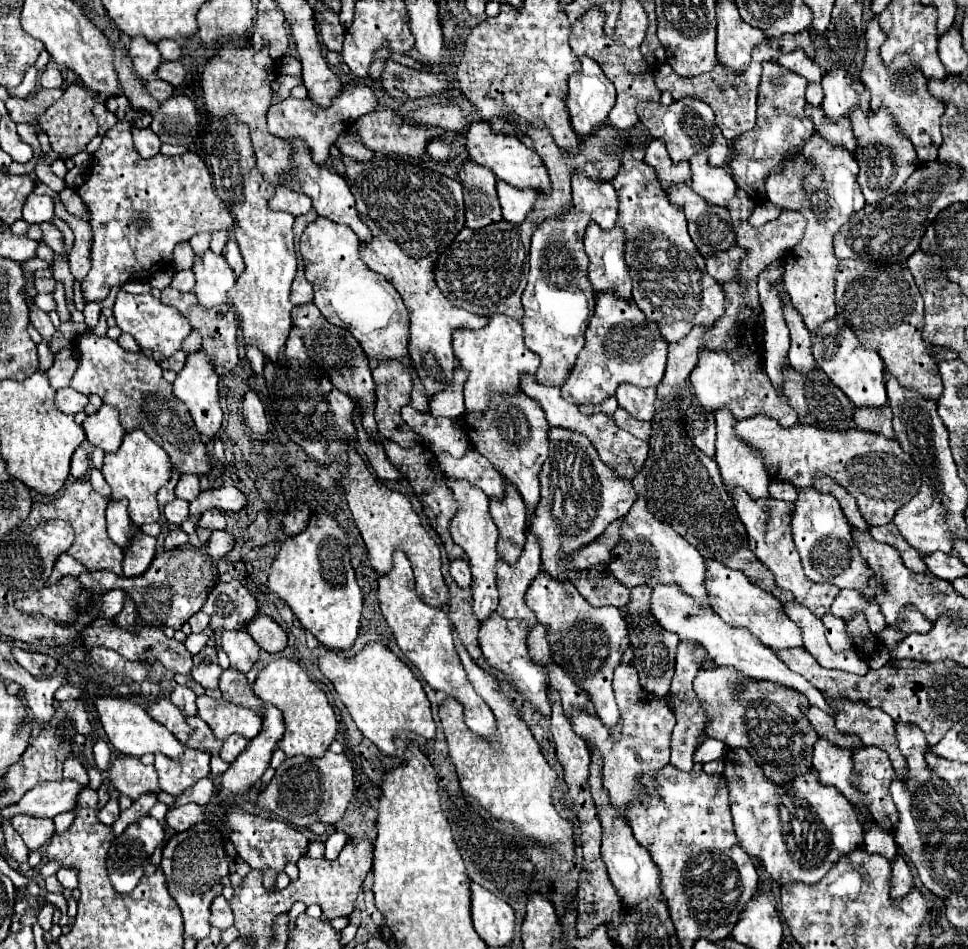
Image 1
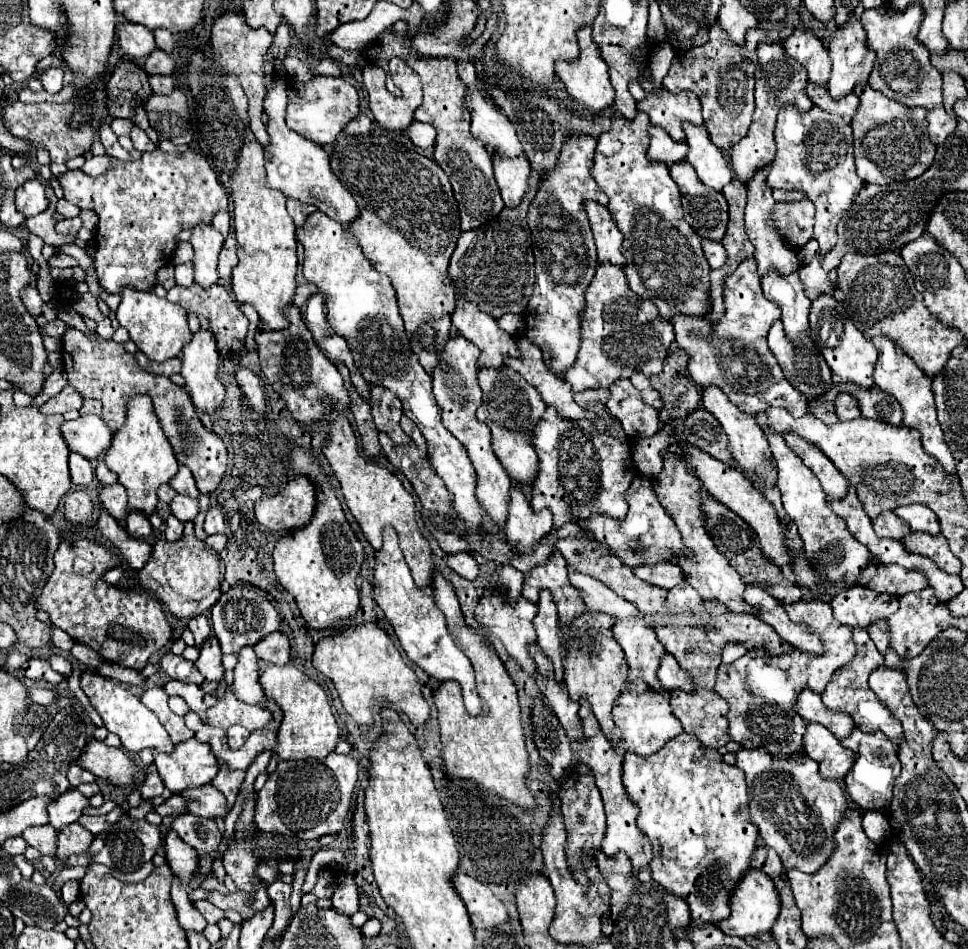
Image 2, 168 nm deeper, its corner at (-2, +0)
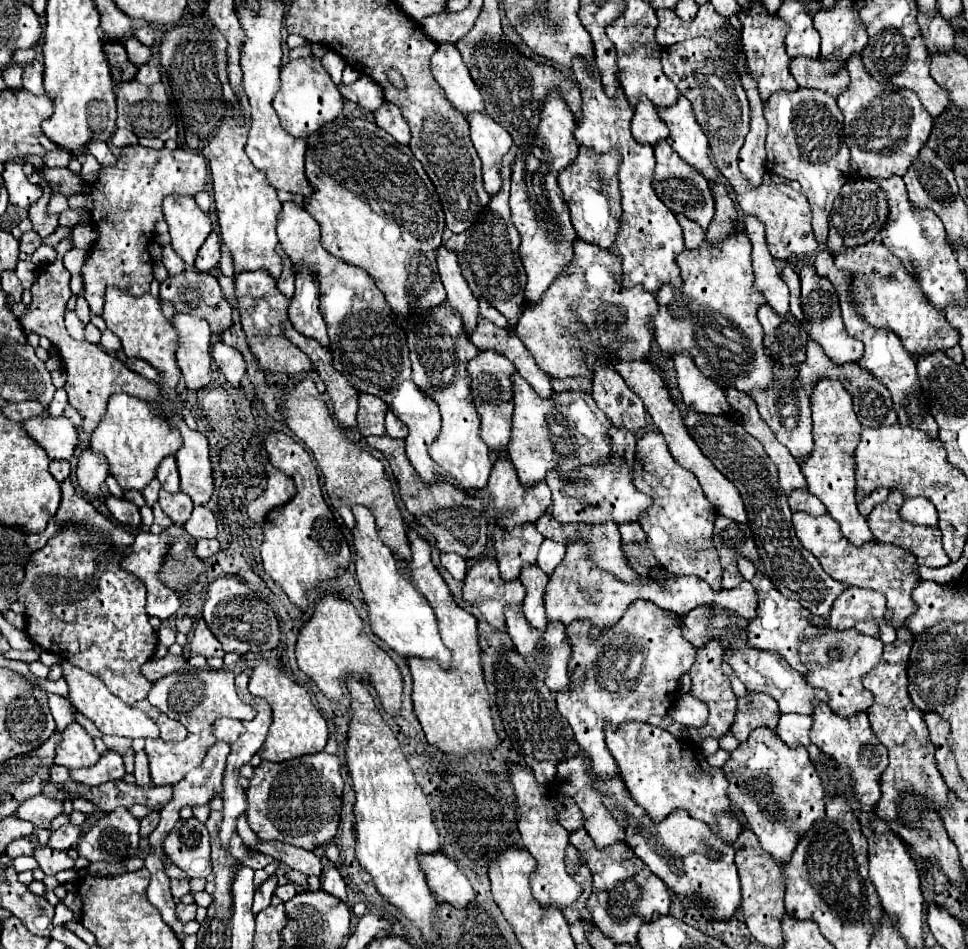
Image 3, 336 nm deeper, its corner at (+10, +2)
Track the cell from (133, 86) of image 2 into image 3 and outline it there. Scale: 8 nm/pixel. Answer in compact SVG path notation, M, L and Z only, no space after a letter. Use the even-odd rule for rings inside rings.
M119 42L105 44L105 54L109 58L109 68L111 68L111 76L113 76L115 86L123 84L123 82L131 82L135 78L137 66L129 62L123 44L119 44Z

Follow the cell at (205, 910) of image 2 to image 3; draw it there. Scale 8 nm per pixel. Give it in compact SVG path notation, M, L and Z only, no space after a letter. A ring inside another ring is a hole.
M177 904L177 918L181 922L189 922L189 920L195 920L195 914L197 914L197 904Z

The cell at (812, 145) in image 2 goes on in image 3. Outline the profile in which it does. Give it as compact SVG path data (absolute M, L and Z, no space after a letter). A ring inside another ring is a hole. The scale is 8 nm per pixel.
M799 88L797 92L775 92L765 104L767 132L767 170L785 178L797 180L811 204L811 226L819 244L827 242L827 222L833 200L847 182L849 148L843 142L843 116L835 98L825 92Z

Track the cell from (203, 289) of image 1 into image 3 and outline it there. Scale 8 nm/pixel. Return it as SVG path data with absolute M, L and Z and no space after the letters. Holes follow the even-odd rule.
M169 196L163 204L165 222L169 224L171 246L187 266L195 266L195 258L207 236L211 234L211 220L199 210L193 198Z

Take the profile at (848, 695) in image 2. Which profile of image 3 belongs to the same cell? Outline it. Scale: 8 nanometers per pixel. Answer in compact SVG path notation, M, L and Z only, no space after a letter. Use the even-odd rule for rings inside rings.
M849 628L845 632L825 632L813 642L801 644L801 654L805 664L809 664L811 676L805 678L813 688L821 688L829 694L829 708L837 712L841 718L851 718L859 712L867 712L873 704L873 694L863 688L861 676L867 674L879 660L883 652L883 642L879 638L871 638L865 634L859 634L855 628ZM835 648L839 652L839 658L831 658L829 650Z

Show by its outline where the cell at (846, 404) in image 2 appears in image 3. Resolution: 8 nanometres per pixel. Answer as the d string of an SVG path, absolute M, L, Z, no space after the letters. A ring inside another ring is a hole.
M821 380L817 382L811 394L811 412L813 412L813 456L809 456L809 464L805 464L803 474L807 478L809 492L815 494L827 508L827 512L839 522L841 534L853 544L877 544L867 520L859 514L855 502L855 460L853 450L859 444L861 424L853 412L851 394L843 388L841 382Z

